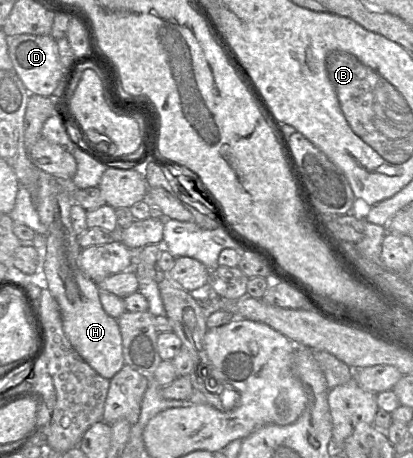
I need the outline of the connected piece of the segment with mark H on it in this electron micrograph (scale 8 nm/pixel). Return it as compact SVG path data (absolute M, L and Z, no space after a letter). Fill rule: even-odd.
M67 191L59 192L54 198L54 220L47 229L47 250L44 262L46 287L56 299L62 318L64 333L78 354L102 377L111 379L121 370L125 362L122 352L122 336L117 319L109 316L102 307L100 289L95 281L87 277L78 266L81 247L71 222L71 208L75 203Z

